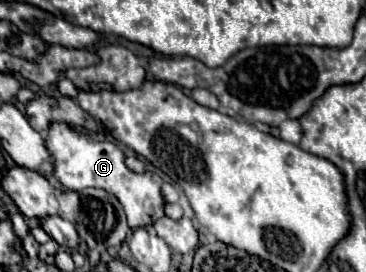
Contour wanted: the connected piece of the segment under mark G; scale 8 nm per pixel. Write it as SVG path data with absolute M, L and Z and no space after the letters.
M52 124L46 138L46 146L56 158L54 176L62 182L62 186L74 192L84 188L102 188L108 194L116 196L126 212L128 226L132 230L142 226L146 228L164 216L164 198L160 194L162 178L154 172L134 174L132 170L128 170L124 164L124 152L114 142L110 140L98 142L84 132L68 128L66 124Z

